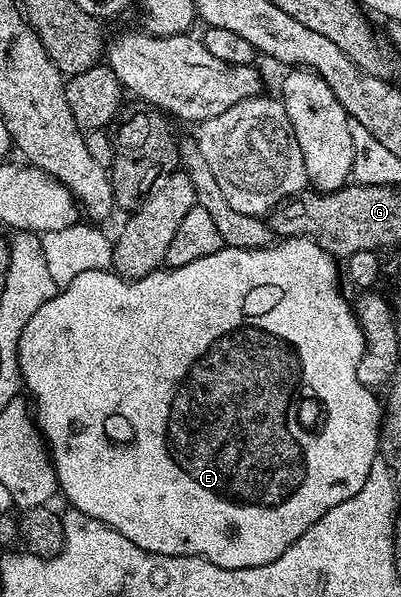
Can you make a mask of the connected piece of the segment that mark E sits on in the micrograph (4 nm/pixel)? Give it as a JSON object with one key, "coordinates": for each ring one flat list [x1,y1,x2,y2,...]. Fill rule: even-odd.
{"coordinates":[[287,237,277,243,271,243,265,249,231,249,223,247,216,251,216,255,204,255,204,259,196,259,196,263,188,263,184,267,160,268,154,273,144,275,135,281,126,281,123,277,110,269,100,271,84,271,72,279,72,283,61,286,54,297,43,303,23,331,22,342,19,345,19,363,22,368,22,384,25,392,32,398,33,408,36,410,38,428,42,430,43,437,48,442,48,448,52,454,54,470,58,476,58,488,61,496,70,500,69,504,79,509,85,517,91,517,97,521,103,521,108,527,120,531,124,539,132,539,136,547,140,547,146,553,159,553,160,555,172,555,173,557,203,557,208,563,216,563,216,567,228,567,229,569,243,569,244,567,260,567,264,563,272,563,316,523,336,503,344,503,344,499,352,499,360,487,364,487,364,479,368,479,368,471,372,471,372,463,380,456,380,434,382,432,383,402,375,390,364,387,358,378,358,364,366,350,364,335,360,331,358,317,352,311,351,302,346,301,342,289,338,286,338,273,340,277,340,265,330,253,321,248,310,237],[58,377,62,377,62,385,102,385,102,389,34,389,34,385,42,385,42,381,50,381,50,385,58,385]]}

